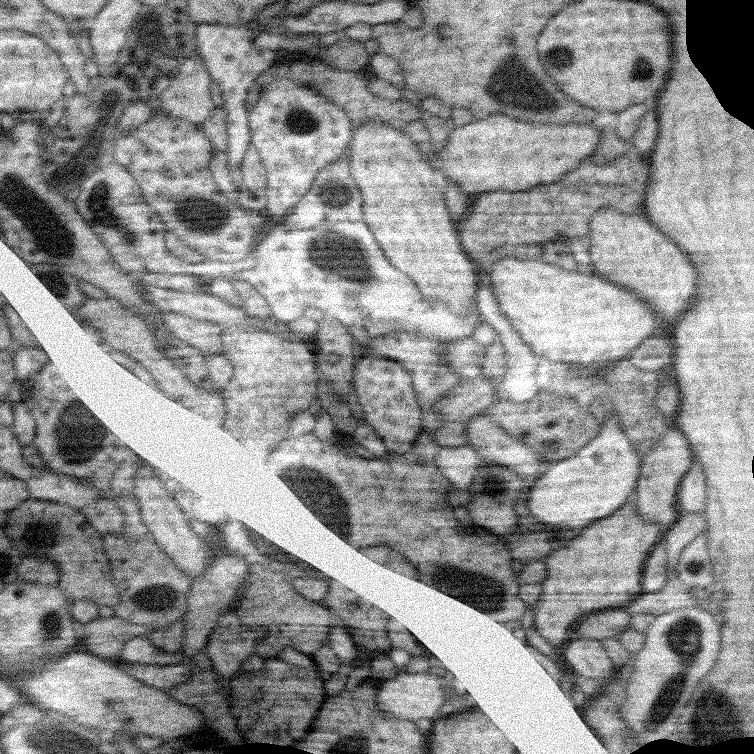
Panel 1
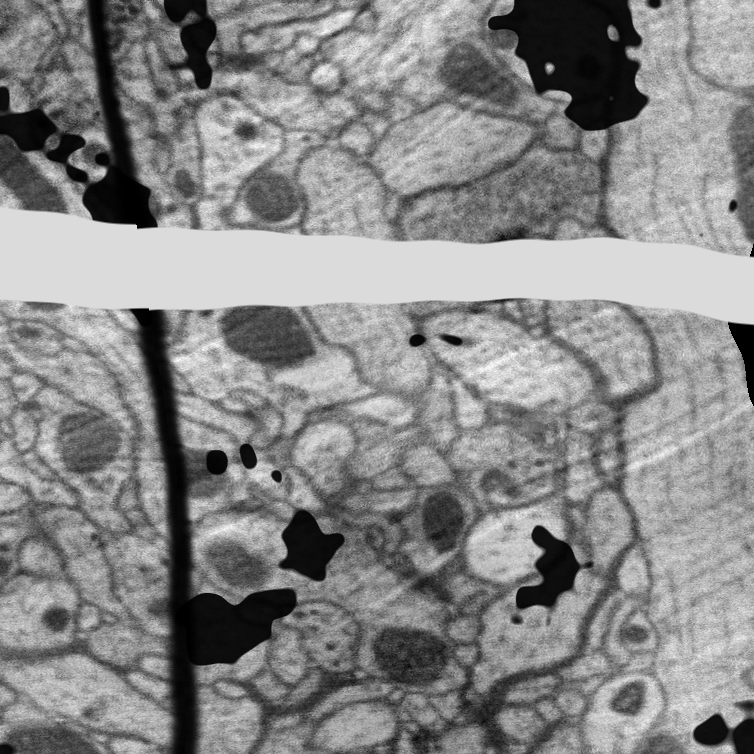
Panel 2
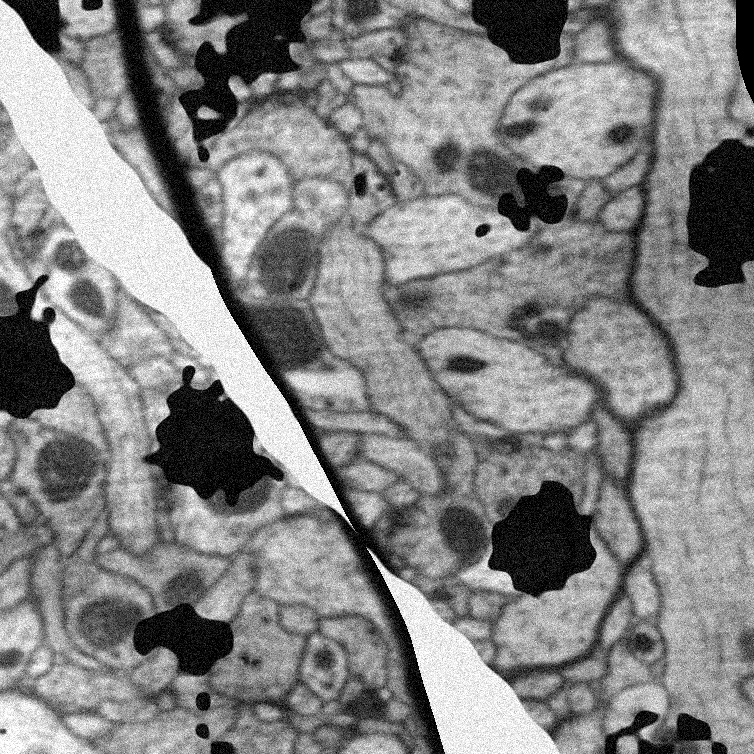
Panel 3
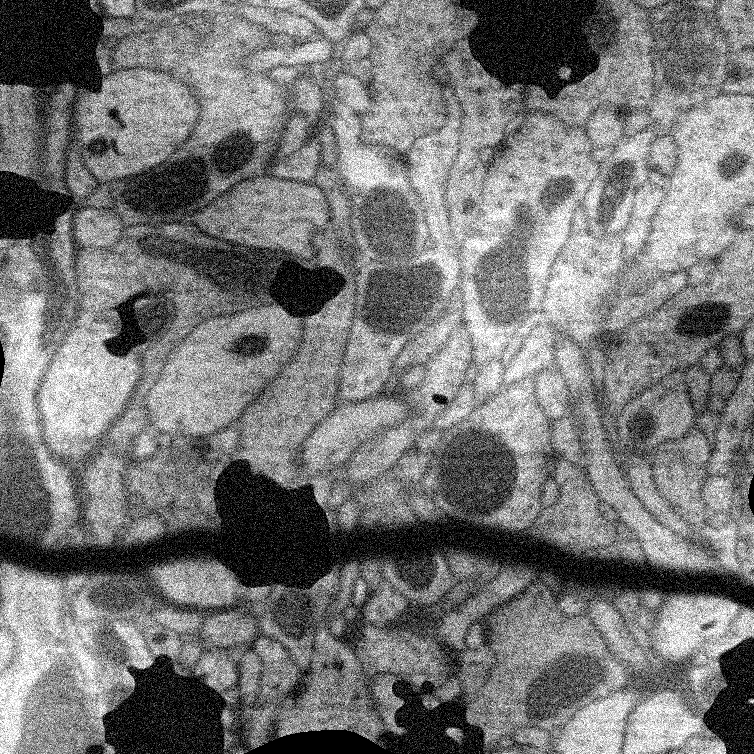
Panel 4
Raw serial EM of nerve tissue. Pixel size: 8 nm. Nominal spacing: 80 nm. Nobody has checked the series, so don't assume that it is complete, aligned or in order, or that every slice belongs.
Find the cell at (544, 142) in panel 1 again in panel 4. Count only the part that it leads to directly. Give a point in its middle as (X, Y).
(270, 213)

